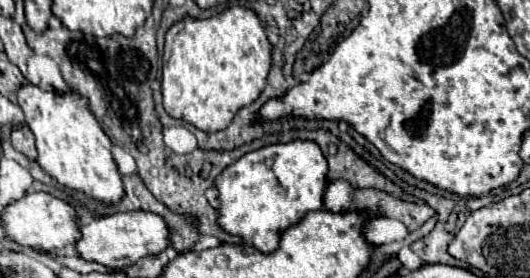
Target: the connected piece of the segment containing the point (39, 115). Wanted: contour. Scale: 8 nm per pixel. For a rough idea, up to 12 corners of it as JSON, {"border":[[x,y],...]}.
{"border":[[75,90],[17,100],[37,162],[105,204],[123,182],[111,140]]}

